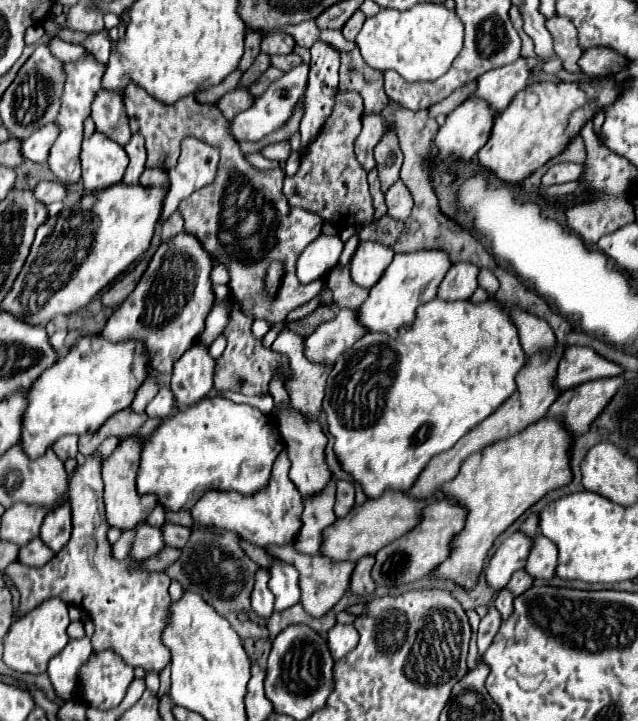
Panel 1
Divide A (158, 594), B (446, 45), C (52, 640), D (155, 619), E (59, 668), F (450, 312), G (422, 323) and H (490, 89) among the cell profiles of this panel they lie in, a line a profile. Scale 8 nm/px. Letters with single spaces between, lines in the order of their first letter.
A D
B
C
E
F G
H

